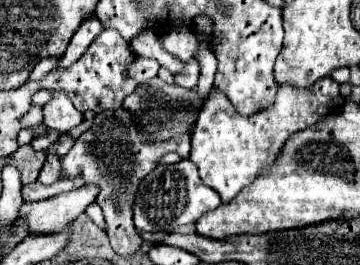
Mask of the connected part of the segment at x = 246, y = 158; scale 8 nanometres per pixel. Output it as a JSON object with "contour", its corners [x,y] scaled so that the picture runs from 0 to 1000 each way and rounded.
{"contour":[[[922,291],[883,298],[861,336],[778,321],[750,404],[678,442],[650,419],[639,374],[606,328],[589,328],[533,502],[528,600],[544,615],[556,675],[589,706],[622,766],[644,758],[667,713],[700,691],[733,630],[761,615],[778,555],[811,502],[872,472],[906,434],[911,381],[939,351],[939,313]]]}

